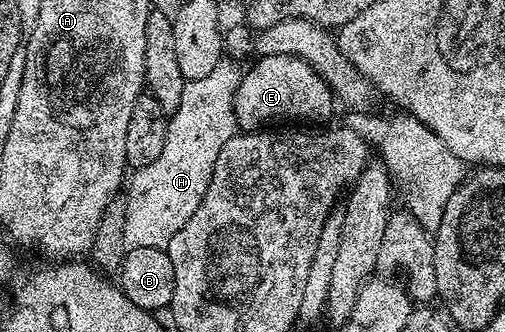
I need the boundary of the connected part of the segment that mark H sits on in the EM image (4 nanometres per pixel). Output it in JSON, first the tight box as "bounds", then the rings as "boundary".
{"bounds":[124,60,244,249],"boundary":[[[223,60],[208,72],[208,76],[200,76],[200,80],[187,82],[184,96],[180,96],[180,104],[169,115],[164,136],[164,148],[160,156],[147,167],[135,169],[129,175],[128,185],[124,190],[127,202],[127,216],[125,217],[124,240],[129,249],[136,248],[165,248],[188,224],[188,216],[200,208],[200,200],[204,200],[204,192],[208,192],[208,184],[212,180],[212,172],[216,168],[216,156],[220,156],[220,148],[228,140],[232,140],[238,130],[238,121],[234,115],[234,97],[236,88],[240,84],[244,73],[243,67],[237,61]]]}

